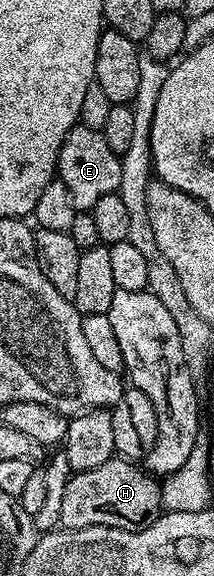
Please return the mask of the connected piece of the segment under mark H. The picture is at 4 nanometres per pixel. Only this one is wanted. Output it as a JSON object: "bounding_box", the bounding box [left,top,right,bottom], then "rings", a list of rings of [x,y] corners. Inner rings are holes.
{"bounding_box":[59,455,164,529],"rings":[[[118,455],[110,461],[101,463],[101,467],[93,467],[93,471],[72,473],[67,479],[65,495],[61,499],[61,515],[59,525],[64,529],[85,529],[94,525],[115,527],[117,529],[143,529],[146,525],[152,525],[164,512],[162,505],[162,491],[160,482],[146,468],[139,469],[134,460],[124,459]]]}

